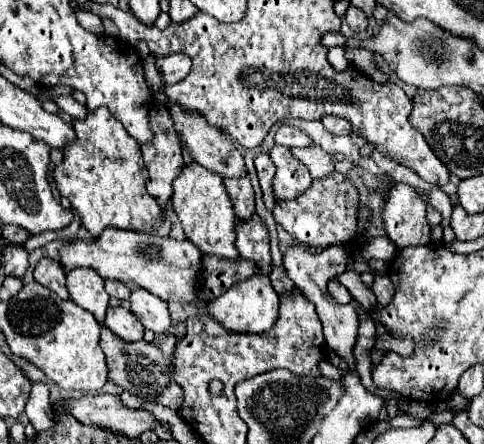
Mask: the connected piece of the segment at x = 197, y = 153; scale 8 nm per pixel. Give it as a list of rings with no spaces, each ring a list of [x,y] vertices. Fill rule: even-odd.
[[[170,102],[168,112],[172,116],[172,120],[176,122],[176,130],[180,134],[180,142],[190,150],[192,158],[206,166],[208,170],[224,176],[224,178],[242,178],[248,176],[248,168],[244,164],[242,154],[236,150],[234,142],[216,126],[208,126],[204,122],[204,118],[200,118],[200,114],[188,114],[188,110],[180,110],[180,106],[176,106],[174,102]]]

